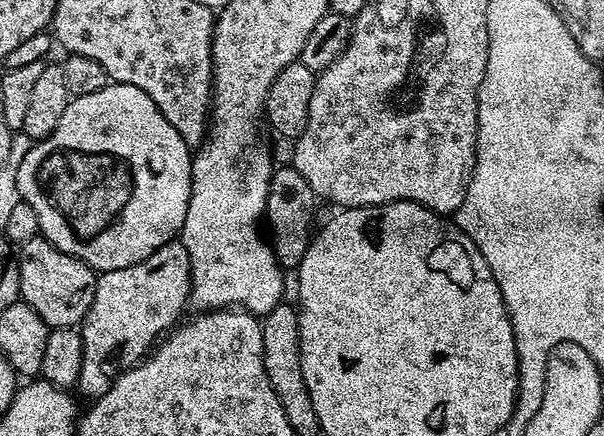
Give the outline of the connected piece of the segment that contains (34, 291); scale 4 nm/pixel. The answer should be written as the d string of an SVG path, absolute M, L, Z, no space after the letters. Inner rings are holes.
M44 238L33 239L17 248L18 289L21 302L26 303L50 326L77 328L86 318L96 293L98 275L84 261L56 249Z

